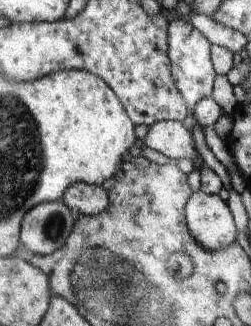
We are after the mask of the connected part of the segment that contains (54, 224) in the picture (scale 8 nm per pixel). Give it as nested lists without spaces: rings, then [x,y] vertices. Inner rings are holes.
[[[63,200],[39,203],[25,213],[21,243],[33,255],[47,255],[64,247],[73,227],[73,213]]]

